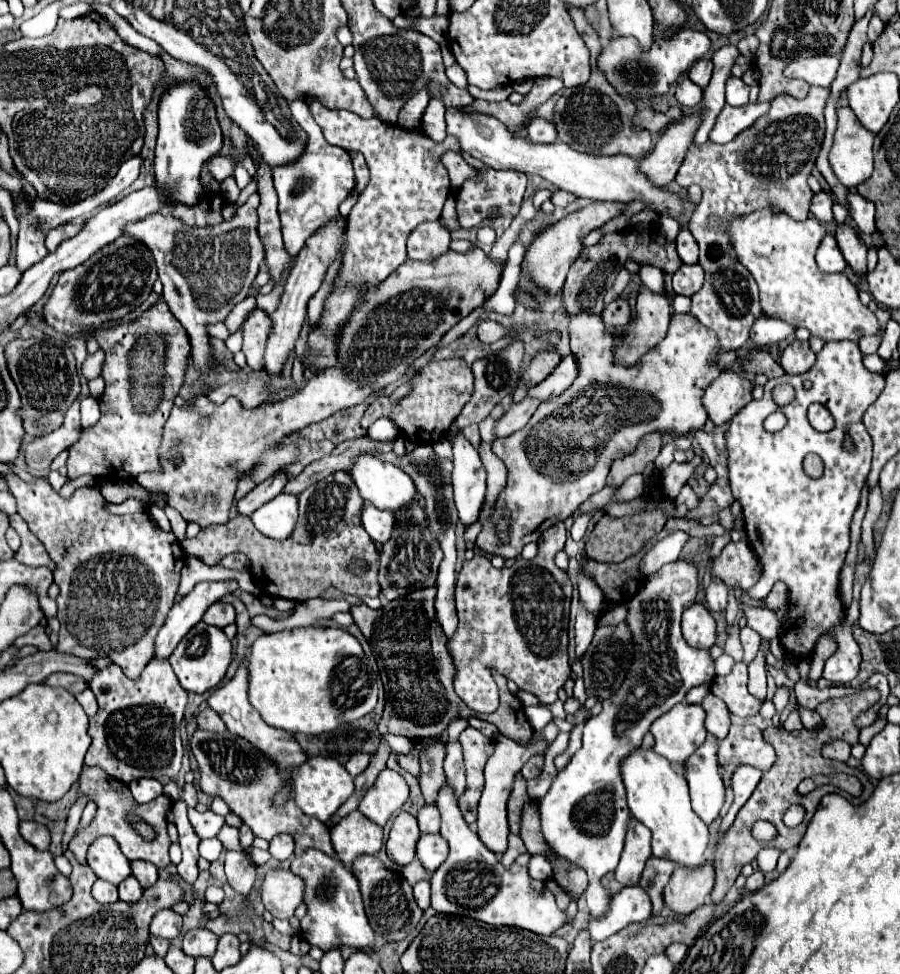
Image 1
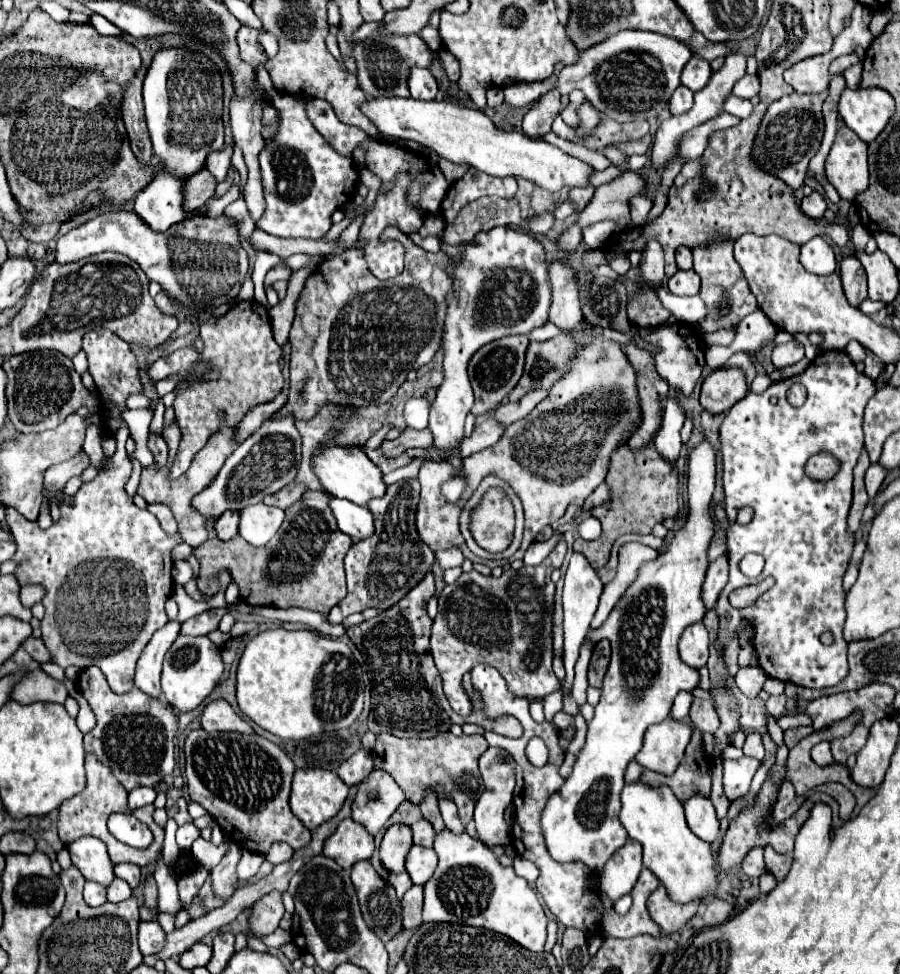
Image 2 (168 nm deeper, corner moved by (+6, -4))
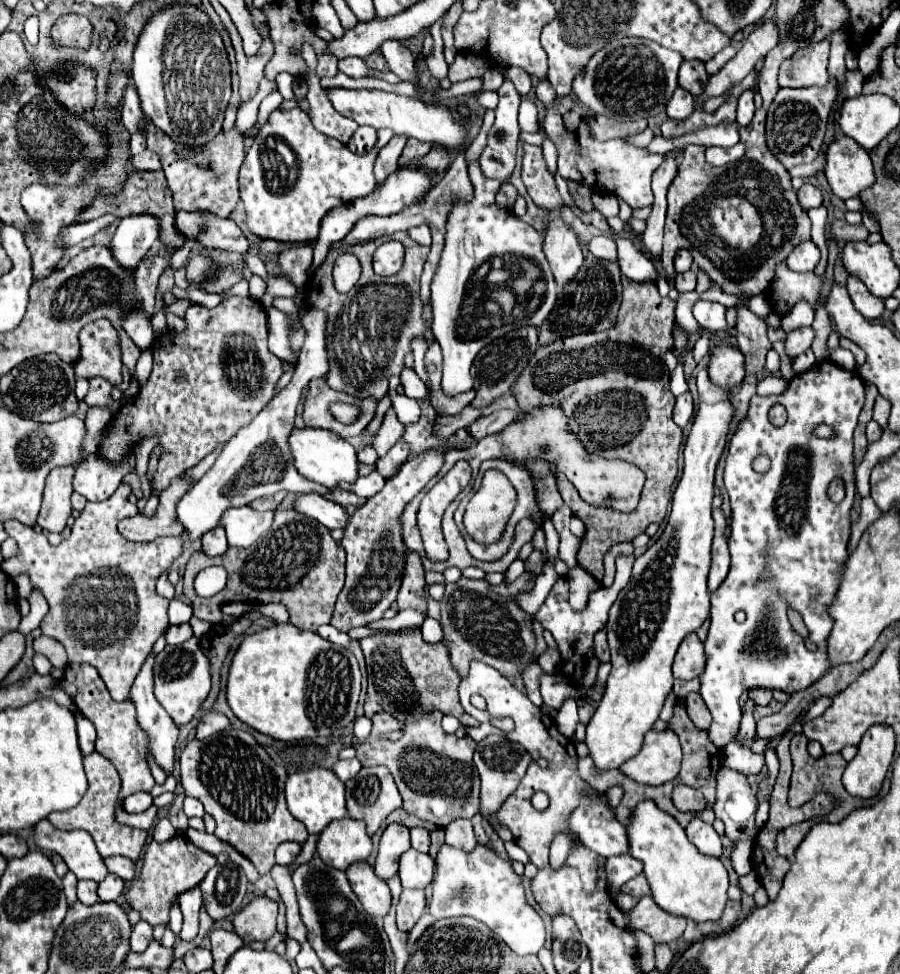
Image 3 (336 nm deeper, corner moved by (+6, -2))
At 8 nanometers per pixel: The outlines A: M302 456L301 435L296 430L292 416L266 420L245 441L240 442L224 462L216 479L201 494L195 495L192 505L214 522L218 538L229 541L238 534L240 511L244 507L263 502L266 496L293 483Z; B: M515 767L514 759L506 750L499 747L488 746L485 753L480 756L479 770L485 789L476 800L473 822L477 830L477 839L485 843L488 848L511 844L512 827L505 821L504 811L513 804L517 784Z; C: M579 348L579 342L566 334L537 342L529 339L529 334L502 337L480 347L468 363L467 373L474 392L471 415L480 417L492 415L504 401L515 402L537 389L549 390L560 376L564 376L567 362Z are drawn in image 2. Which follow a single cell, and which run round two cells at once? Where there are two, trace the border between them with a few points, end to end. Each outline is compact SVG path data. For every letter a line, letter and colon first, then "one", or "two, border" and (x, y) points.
A: two, border (239, 512), (230, 509), (225, 510), (213, 521)
B: one
C: two, border (531, 340), (527, 344), (524, 353), (522, 374), (509, 392), (507, 399)

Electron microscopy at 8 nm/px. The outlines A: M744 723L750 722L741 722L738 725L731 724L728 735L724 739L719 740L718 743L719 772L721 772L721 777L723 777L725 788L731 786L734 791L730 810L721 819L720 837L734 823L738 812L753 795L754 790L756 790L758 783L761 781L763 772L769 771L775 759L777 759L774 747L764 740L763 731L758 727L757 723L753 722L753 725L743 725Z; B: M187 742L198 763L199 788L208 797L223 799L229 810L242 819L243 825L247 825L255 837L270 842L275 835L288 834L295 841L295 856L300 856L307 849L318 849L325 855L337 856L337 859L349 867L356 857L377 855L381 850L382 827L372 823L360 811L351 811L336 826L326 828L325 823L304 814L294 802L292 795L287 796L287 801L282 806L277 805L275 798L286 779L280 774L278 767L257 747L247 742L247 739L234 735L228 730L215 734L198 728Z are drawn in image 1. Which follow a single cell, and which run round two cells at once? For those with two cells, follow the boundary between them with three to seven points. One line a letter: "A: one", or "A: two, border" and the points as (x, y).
A: two, border (762, 772), (754, 766), (742, 763), (732, 773), (730, 778), (731, 785)
B: two, border (329, 828), (328, 834), (331, 847), (336, 855)

